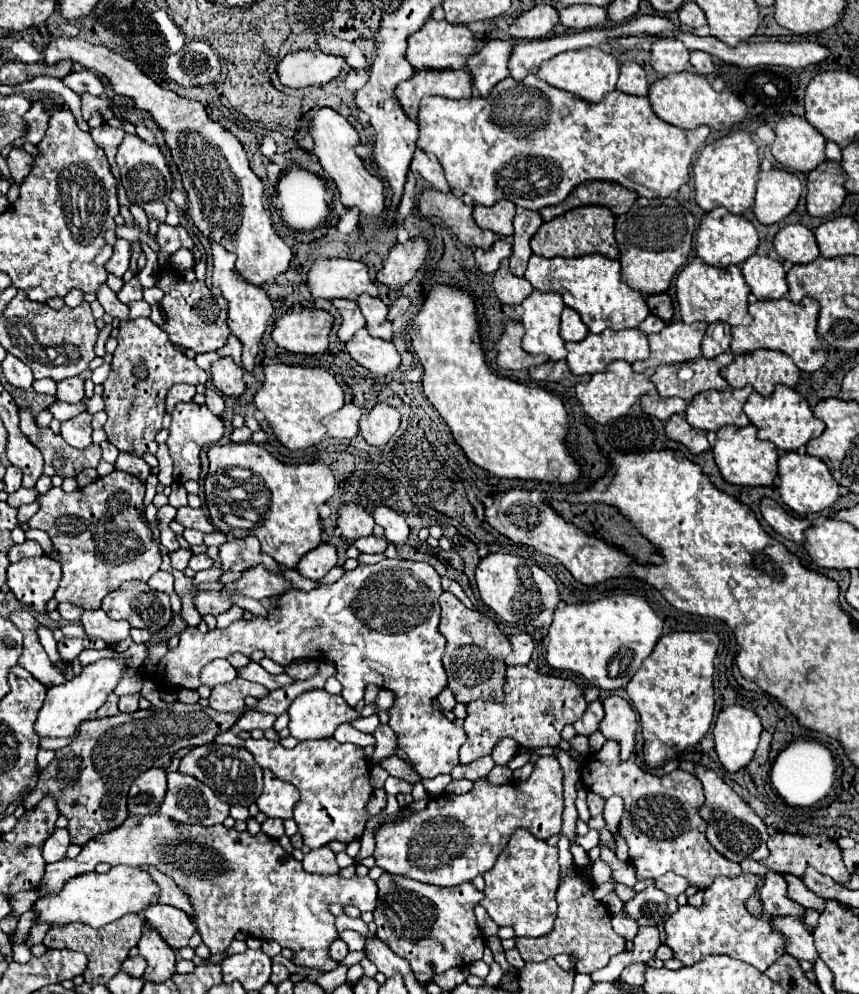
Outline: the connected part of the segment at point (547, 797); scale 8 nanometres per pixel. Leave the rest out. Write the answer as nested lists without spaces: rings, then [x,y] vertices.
[[[541,756],[531,772],[531,776],[525,782],[509,782],[501,786],[487,784],[485,780],[477,780],[473,790],[467,794],[443,794],[433,798],[425,810],[411,814],[409,818],[403,818],[401,822],[383,826],[375,840],[375,864],[389,872],[413,878],[417,882],[427,882],[435,886],[457,886],[463,882],[471,882],[475,876],[483,876],[489,872],[497,860],[497,856],[503,852],[503,848],[509,842],[509,836],[515,828],[525,828],[533,836],[547,840],[553,834],[561,832],[563,824],[563,770],[555,756]]]

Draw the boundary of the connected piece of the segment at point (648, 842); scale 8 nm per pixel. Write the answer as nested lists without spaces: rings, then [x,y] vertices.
[[[607,740],[599,752],[593,752],[583,762],[581,782],[589,792],[599,794],[601,798],[609,798],[613,794],[623,798],[625,812],[623,812],[623,818],[621,818],[619,834],[623,836],[623,840],[629,846],[629,860],[635,866],[637,880],[647,880],[647,878],[657,880],[665,872],[675,872],[675,874],[691,880],[691,884],[695,888],[705,890],[705,888],[711,886],[715,876],[727,876],[727,878],[739,876],[741,866],[727,860],[725,856],[721,856],[705,838],[707,824],[699,816],[699,806],[703,804],[703,786],[699,784],[699,780],[695,780],[693,774],[683,772],[683,770],[675,770],[675,772],[659,778],[659,776],[639,768],[637,762],[635,762],[635,756],[631,756],[627,762],[621,762],[619,760],[619,744],[613,742],[613,740]]]

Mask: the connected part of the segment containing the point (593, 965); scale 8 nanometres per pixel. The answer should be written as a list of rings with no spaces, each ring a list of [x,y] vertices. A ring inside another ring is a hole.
[[[575,868],[573,876],[561,876],[557,888],[557,918],[555,928],[547,936],[521,940],[517,938],[517,950],[525,962],[543,962],[557,954],[569,954],[575,958],[575,970],[581,974],[591,974],[599,968],[605,968],[611,956],[625,950],[627,940],[611,928],[611,916],[603,902],[593,898],[593,884]]]

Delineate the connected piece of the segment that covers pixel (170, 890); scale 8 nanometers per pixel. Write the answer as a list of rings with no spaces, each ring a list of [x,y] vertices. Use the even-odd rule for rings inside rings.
[[[143,866],[143,868],[153,876],[153,880],[155,880],[155,882],[159,884],[159,888],[161,888],[159,904],[169,904],[169,906],[179,908],[179,910],[187,912],[187,916],[191,916],[191,920],[195,922],[195,910],[191,908],[191,902],[187,900],[187,894],[181,892],[181,890],[177,888],[177,884],[171,882],[171,878],[165,876],[163,872],[159,872],[157,868],[153,868],[153,866]]]

